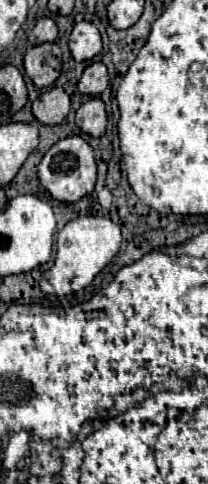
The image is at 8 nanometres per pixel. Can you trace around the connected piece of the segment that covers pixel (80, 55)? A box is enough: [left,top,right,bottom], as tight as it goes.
[68,20,102,62]

